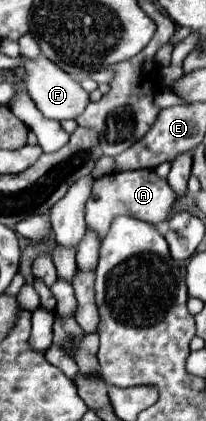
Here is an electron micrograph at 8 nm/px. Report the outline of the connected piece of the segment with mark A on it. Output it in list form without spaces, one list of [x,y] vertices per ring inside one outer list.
[[[122,171],[104,175],[94,181],[92,195],[86,201],[86,227],[92,229],[102,241],[112,219],[124,213],[130,213],[132,217],[148,221],[152,225],[158,225],[170,217],[176,199],[178,195],[172,191],[172,187],[164,179],[160,179],[154,171]]]

